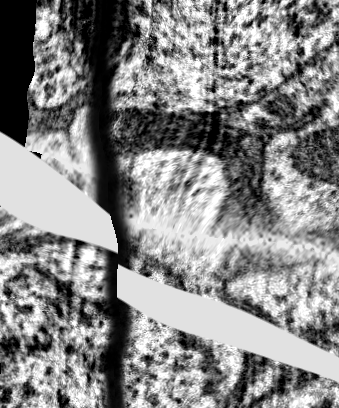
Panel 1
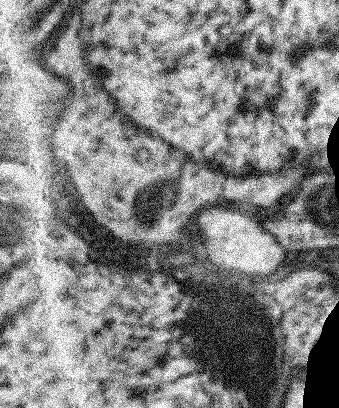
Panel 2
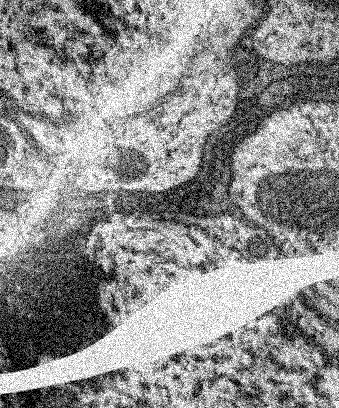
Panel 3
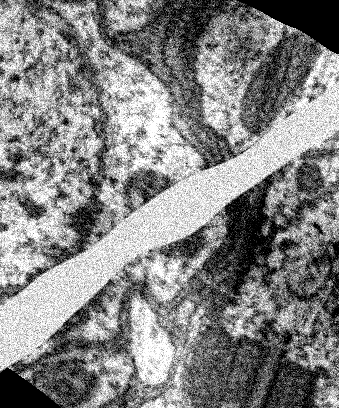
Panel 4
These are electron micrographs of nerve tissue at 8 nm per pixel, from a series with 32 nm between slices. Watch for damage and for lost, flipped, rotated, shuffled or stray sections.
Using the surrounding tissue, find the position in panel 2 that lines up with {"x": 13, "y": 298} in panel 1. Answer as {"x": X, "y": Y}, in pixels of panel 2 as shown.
{"x": 311, "y": 97}

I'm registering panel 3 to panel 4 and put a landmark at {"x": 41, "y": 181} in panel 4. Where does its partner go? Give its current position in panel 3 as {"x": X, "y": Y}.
{"x": 120, "y": 63}

